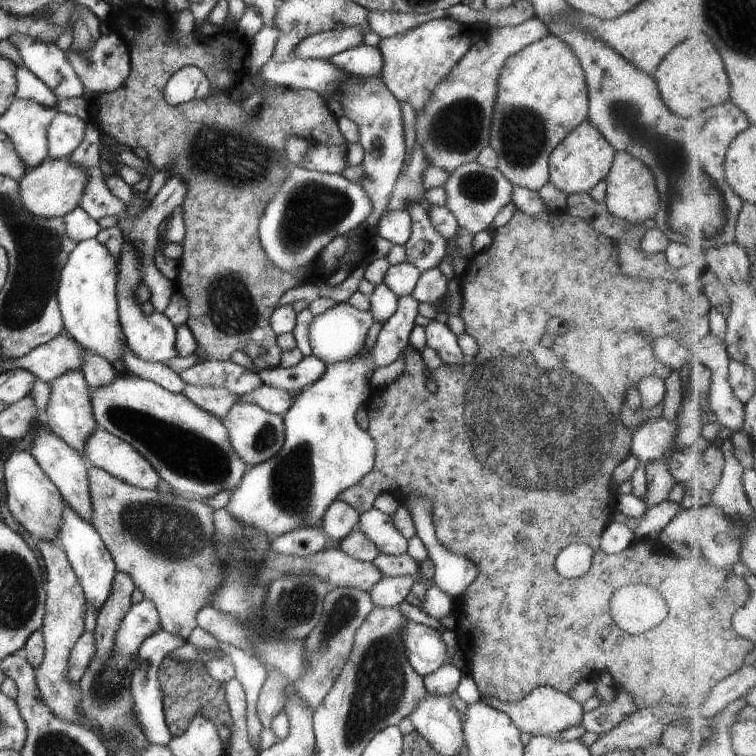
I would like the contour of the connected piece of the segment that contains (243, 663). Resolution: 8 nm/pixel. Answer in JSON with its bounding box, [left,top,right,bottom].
[218,643,265,754]

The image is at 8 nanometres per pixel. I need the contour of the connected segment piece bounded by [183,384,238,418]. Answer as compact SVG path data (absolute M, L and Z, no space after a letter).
M188 384L183 386L183 395L215 418L223 418L238 398L237 394L231 394L225 388L201 388Z

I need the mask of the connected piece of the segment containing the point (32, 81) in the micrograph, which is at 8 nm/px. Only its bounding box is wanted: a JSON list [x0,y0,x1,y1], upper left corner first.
[15,65,59,108]

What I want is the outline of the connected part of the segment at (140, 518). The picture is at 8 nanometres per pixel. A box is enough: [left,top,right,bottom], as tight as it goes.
[86,464,223,641]

